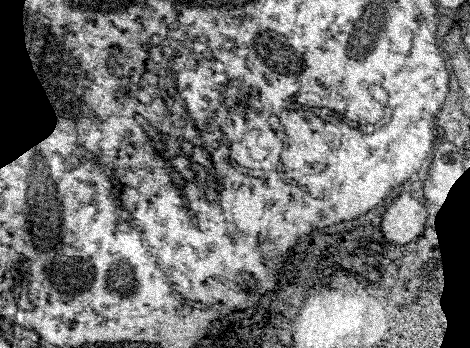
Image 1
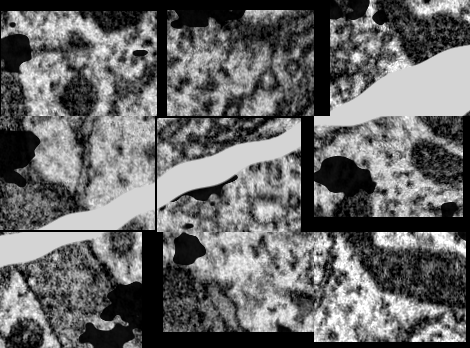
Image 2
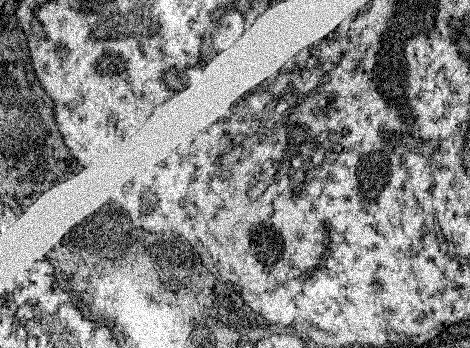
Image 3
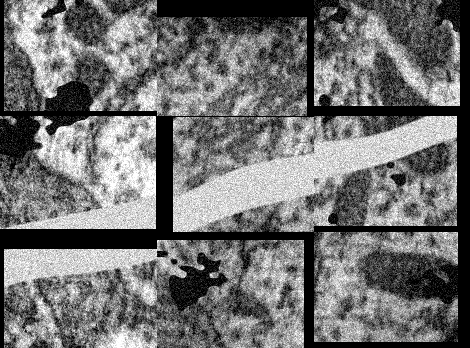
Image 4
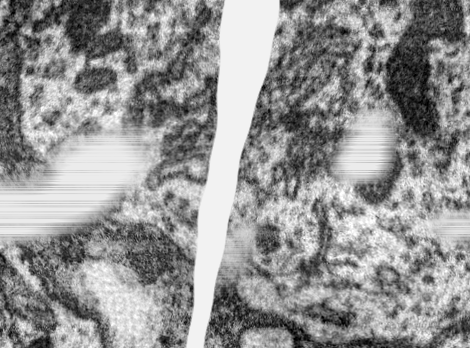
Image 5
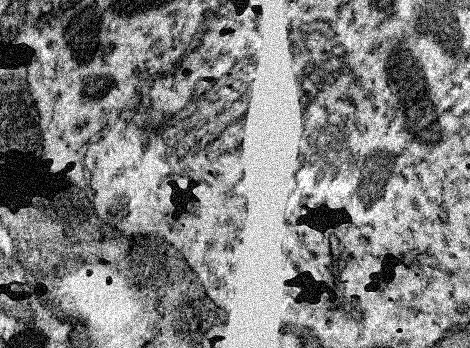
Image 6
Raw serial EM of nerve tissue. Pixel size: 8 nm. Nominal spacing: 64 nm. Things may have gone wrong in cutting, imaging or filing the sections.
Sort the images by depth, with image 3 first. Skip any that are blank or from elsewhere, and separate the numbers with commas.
3, 5, 6, 1, 4, 2

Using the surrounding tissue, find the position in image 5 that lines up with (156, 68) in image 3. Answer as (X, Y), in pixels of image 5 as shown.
(145, 79)

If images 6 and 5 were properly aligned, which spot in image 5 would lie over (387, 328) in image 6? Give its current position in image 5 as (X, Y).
(380, 329)

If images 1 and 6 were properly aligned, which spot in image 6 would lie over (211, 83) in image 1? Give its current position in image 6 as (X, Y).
(335, 127)

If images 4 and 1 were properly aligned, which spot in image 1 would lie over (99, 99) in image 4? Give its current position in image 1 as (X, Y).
(149, 288)

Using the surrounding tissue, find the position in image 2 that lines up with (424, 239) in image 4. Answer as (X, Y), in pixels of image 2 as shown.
(433, 236)

